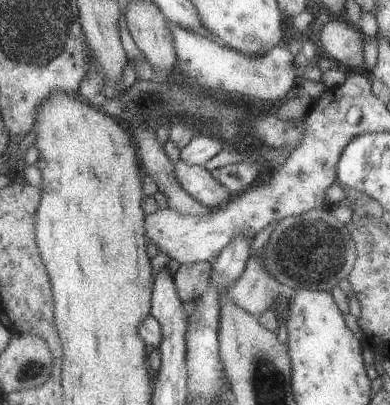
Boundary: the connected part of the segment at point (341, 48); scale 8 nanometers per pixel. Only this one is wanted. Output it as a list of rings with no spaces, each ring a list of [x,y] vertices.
[[[331,19],[321,28],[320,53],[348,68],[362,68],[364,36],[341,19]]]

